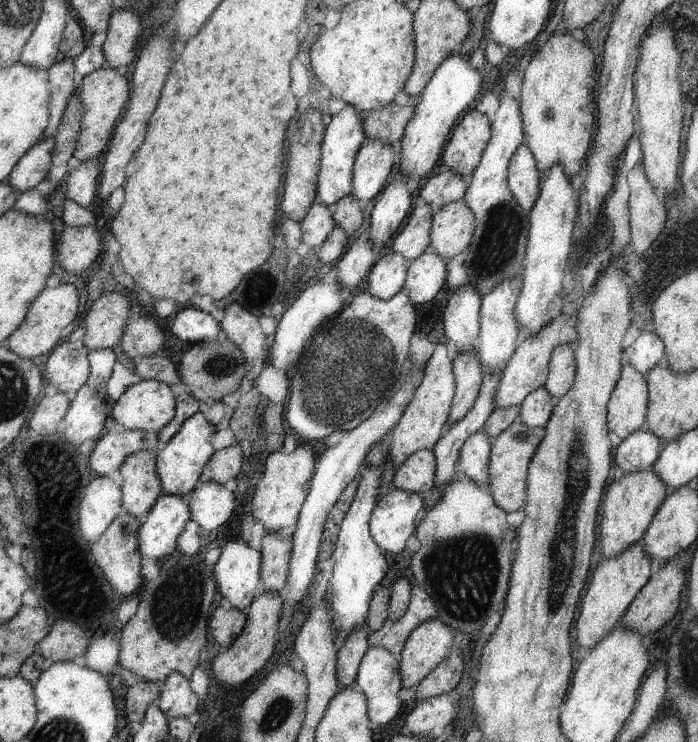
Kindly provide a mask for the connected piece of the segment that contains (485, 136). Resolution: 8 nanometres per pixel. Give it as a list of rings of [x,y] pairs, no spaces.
[[[476,108],[465,112],[444,147],[444,164],[451,171],[469,178],[481,163],[490,136],[490,121],[486,114]]]

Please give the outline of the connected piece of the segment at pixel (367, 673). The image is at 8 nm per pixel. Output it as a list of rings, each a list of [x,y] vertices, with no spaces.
[[[371,646],[361,660],[355,682],[358,688],[362,689],[367,696],[370,717],[372,722],[377,725],[390,722],[394,716],[398,716],[398,712],[402,708],[402,702],[398,698],[400,673],[398,672],[398,660],[392,656],[387,648]]]

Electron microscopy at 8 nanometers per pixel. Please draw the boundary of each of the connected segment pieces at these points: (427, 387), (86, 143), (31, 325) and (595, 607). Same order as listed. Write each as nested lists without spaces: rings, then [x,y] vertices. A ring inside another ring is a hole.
[[[436,346],[432,356],[426,363],[423,370],[423,382],[416,388],[415,395],[410,403],[407,404],[403,418],[392,429],[392,443],[390,444],[390,458],[392,464],[397,468],[416,451],[432,449],[443,436],[442,430],[448,420],[448,412],[454,396],[454,375],[452,374],[453,362],[446,352],[446,346]]]
[[[110,66],[95,70],[86,76],[77,79],[77,90],[85,111],[81,120],[79,139],[73,156],[78,160],[90,161],[104,152],[104,148],[110,142],[112,132],[115,132],[116,122],[122,118],[122,112],[126,112],[126,102],[131,98],[128,80],[118,74],[118,70],[110,70]]]
[[[72,284],[45,288],[44,296],[40,296],[40,300],[36,300],[36,304],[31,305],[32,316],[27,316],[20,328],[10,338],[6,339],[6,342],[2,342],[2,346],[9,348],[18,356],[28,357],[29,359],[50,352],[62,340],[64,334],[70,334],[70,332],[64,332],[64,328],[72,326],[74,320],[76,320],[78,306],[80,306],[78,304],[78,288],[72,286]]]
[[[641,542],[628,547],[622,555],[613,559],[599,556],[599,561],[595,574],[592,575],[592,582],[588,584],[588,590],[584,593],[580,620],[576,620],[576,632],[578,632],[576,644],[591,650],[618,624],[621,624],[624,614],[630,609],[636,595],[650,582],[655,569],[651,558],[643,551]]]

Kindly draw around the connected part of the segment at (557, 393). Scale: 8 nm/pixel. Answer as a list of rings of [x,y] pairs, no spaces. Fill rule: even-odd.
[[[572,345],[556,346],[551,354],[546,390],[556,398],[562,398],[576,383],[577,366],[574,366]]]

